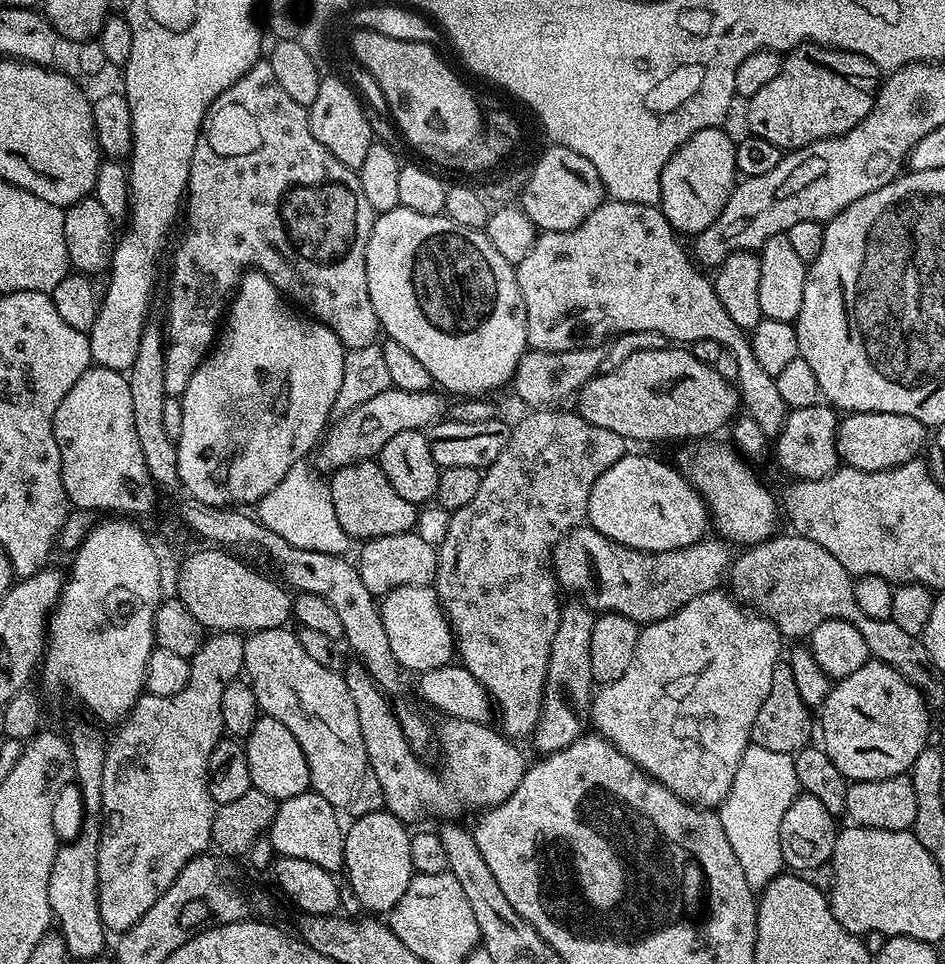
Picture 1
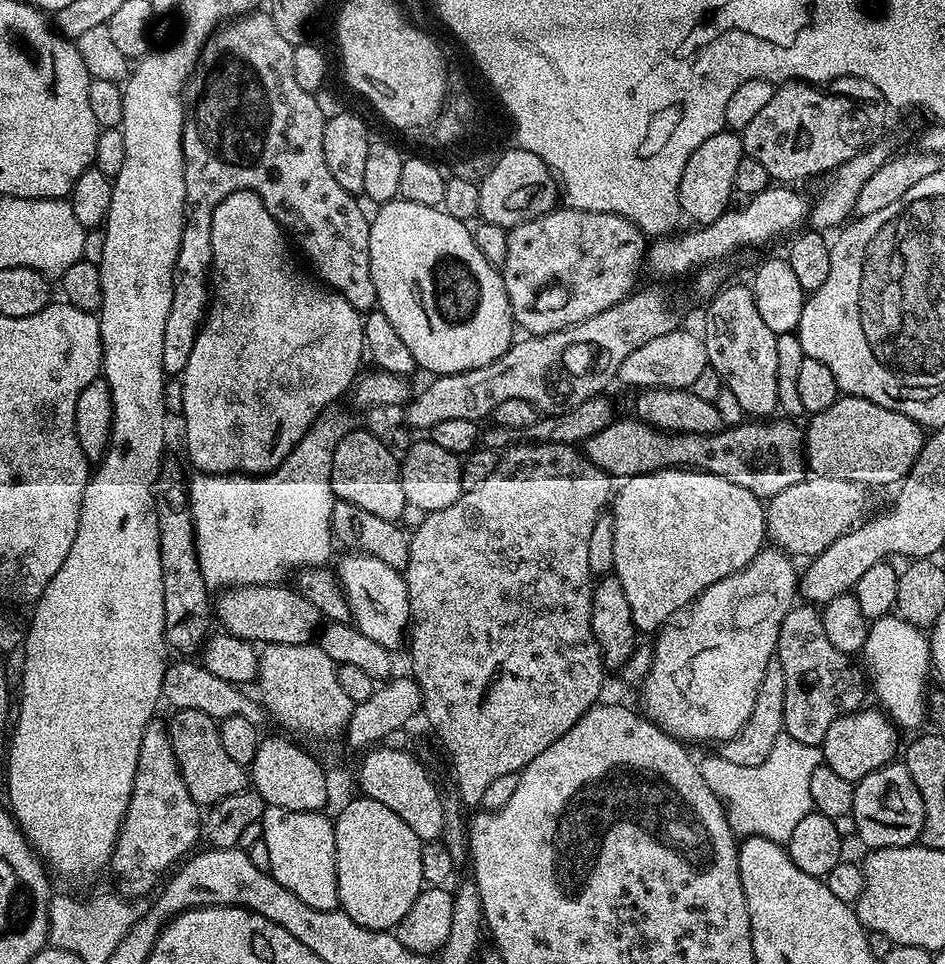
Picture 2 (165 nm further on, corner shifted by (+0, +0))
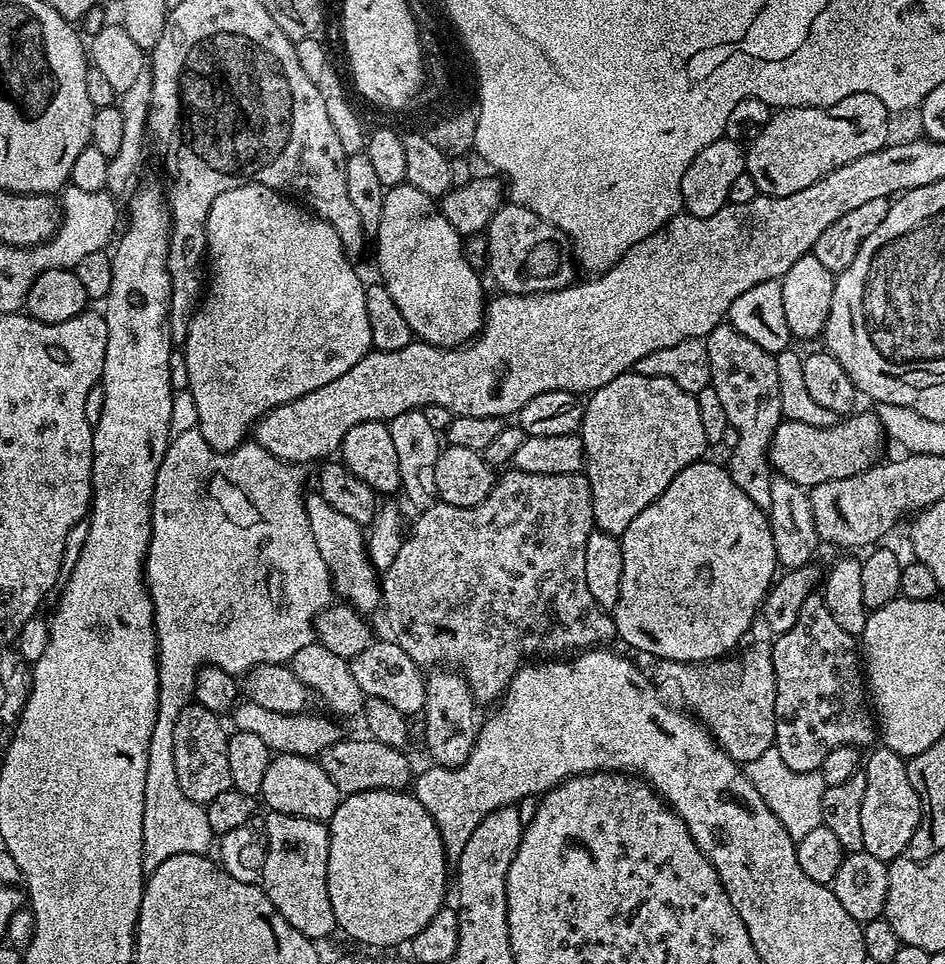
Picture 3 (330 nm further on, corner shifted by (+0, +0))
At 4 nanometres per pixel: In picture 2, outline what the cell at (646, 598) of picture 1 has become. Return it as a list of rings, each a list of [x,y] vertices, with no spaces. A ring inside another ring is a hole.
[[[809,475],[794,486],[786,486],[782,494],[774,494],[767,501],[764,510],[766,536],[775,547],[788,553],[793,558],[811,558],[822,554],[830,542],[842,538],[851,528],[857,527],[865,519],[864,511],[868,508],[869,489],[858,482],[846,482],[842,478],[826,478],[825,476]]]

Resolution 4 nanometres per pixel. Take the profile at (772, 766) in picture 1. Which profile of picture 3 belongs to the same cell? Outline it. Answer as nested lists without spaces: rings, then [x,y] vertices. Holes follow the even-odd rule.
[[[775,746],[766,750],[766,754],[754,758],[746,766],[750,782],[754,782],[754,790],[762,794],[762,802],[770,806],[772,813],[782,822],[782,826],[794,841],[806,838],[810,830],[821,827],[822,794],[825,790],[824,776],[818,770],[814,772],[799,772],[790,770],[786,762],[782,762],[782,754],[778,754]]]

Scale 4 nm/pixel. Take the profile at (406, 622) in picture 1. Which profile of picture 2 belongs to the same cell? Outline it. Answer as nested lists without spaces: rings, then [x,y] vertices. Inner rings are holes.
[[[344,554],[340,565],[335,565],[336,577],[344,588],[344,596],[352,611],[351,623],[366,638],[374,638],[378,646],[389,650],[403,645],[406,633],[410,628],[412,611],[408,587],[404,581],[401,569],[386,566],[386,562],[378,562],[378,558],[363,554]]]

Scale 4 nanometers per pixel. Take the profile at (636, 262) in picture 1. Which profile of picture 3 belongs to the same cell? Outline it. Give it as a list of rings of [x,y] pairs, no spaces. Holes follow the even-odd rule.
[[[501,203],[486,229],[488,266],[501,293],[529,296],[535,292],[557,292],[577,279],[574,249],[562,230],[534,214],[526,206]]]

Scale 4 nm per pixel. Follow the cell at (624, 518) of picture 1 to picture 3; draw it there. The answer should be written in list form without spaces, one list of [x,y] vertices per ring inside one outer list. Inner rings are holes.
[[[697,462],[686,466],[670,482],[670,486],[657,500],[650,502],[630,526],[626,526],[623,536],[620,537],[622,546],[622,586],[620,587],[620,597],[614,609],[614,619],[616,622],[616,634],[622,641],[625,640],[632,648],[637,648],[640,652],[645,652],[648,656],[656,656],[657,661],[676,660],[680,664],[703,665],[703,660],[714,660],[718,656],[730,651],[740,639],[748,632],[748,627],[752,624],[752,619],[757,619],[761,611],[764,596],[768,589],[772,587],[778,576],[778,561],[774,550],[774,538],[772,537],[772,525],[769,524],[765,509],[754,506],[738,486],[734,486],[734,478],[730,478],[727,467],[720,464],[704,464]]]

